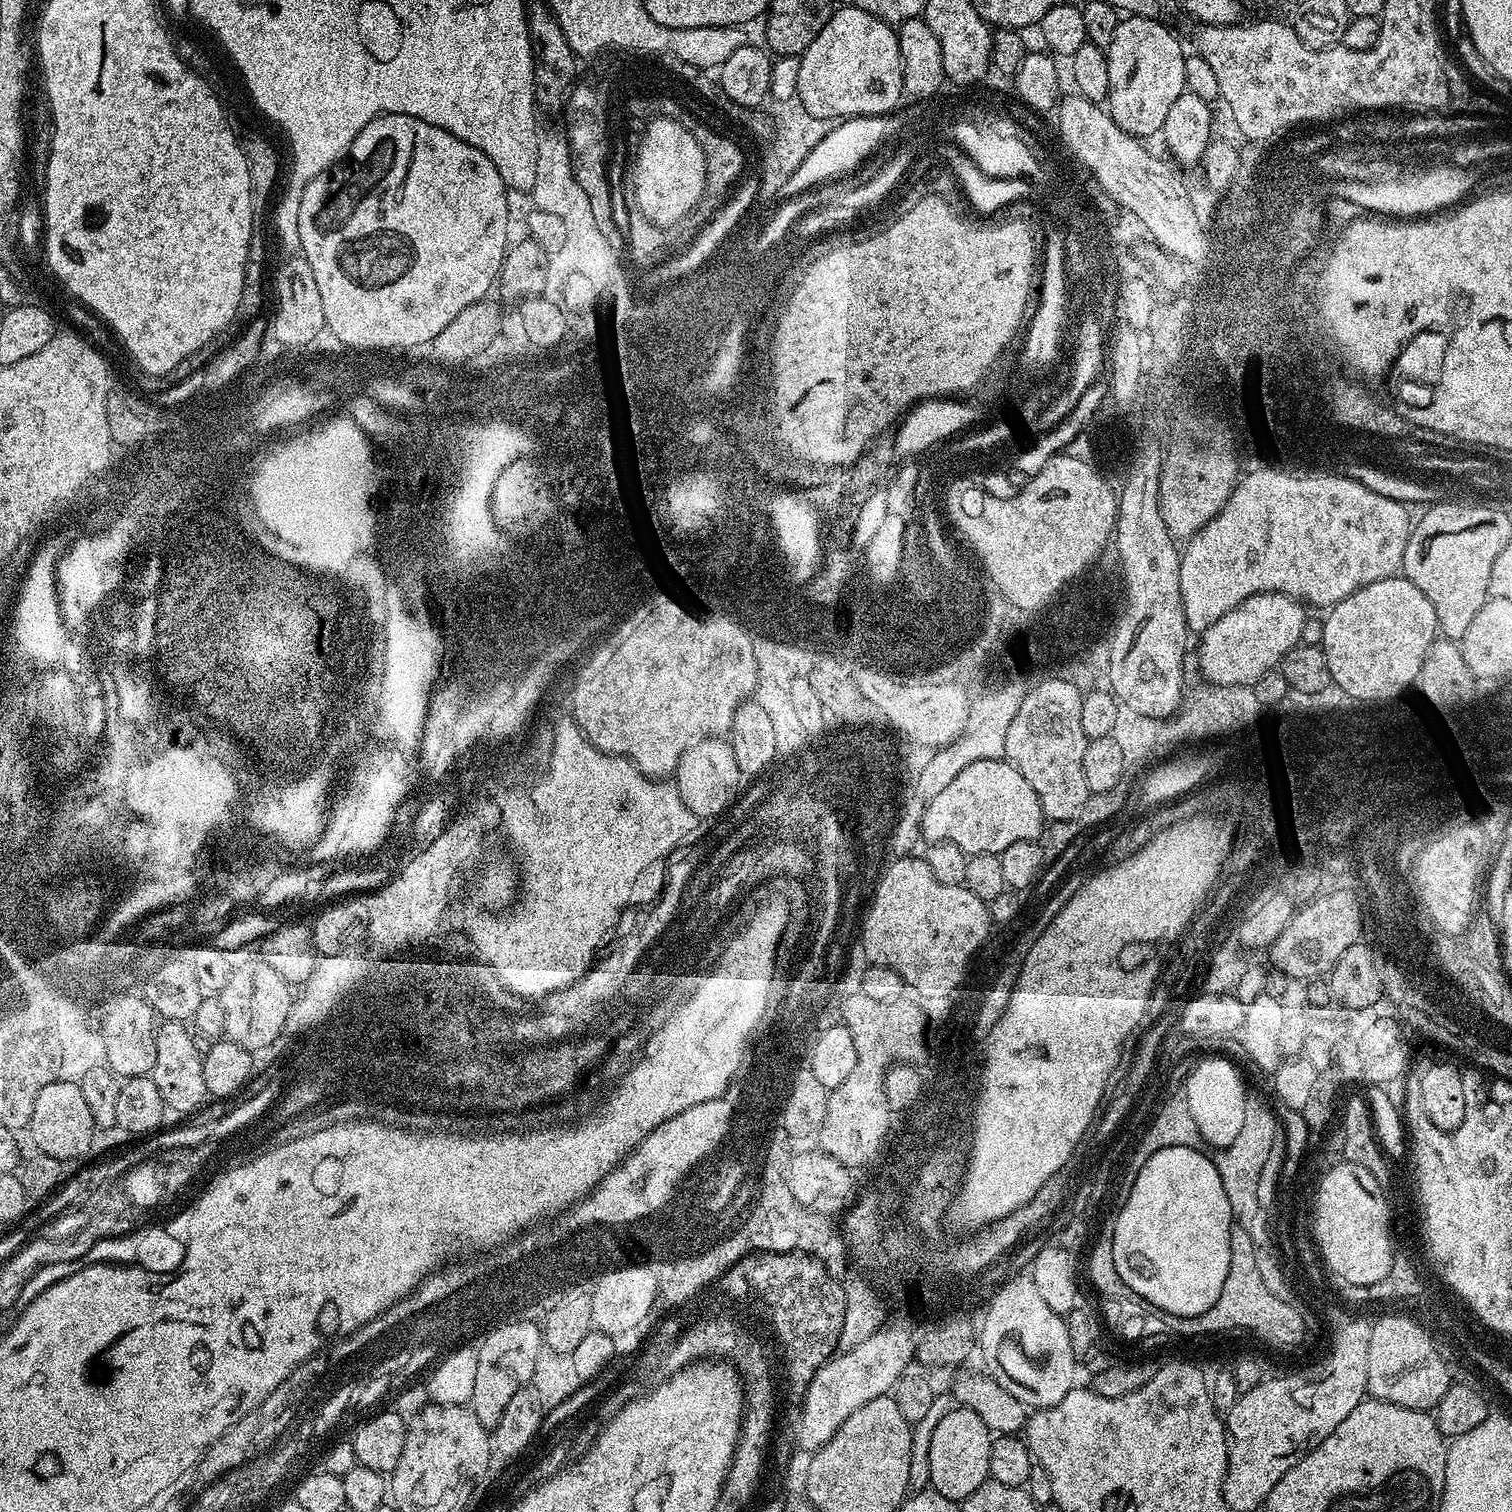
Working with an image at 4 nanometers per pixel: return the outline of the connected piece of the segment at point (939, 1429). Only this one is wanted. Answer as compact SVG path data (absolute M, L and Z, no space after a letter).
M955 1406L948 1414L934 1426L934 1434L930 1434L930 1478L928 1479L931 1491L942 1494L946 1498L957 1502L965 1500L982 1482L989 1479L988 1471L990 1470L990 1446L994 1436L988 1431L986 1422L974 1414L974 1410L963 1406Z

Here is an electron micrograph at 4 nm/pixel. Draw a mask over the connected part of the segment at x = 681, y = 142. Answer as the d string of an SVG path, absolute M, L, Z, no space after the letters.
M657 116L657 124L653 124L648 132L647 140L640 160L634 164L636 171L636 189L632 196L634 206L642 210L651 223L661 226L683 221L691 213L692 207L700 200L700 186L703 184L703 165L700 151L693 144L687 132L680 131L676 124L668 123Z

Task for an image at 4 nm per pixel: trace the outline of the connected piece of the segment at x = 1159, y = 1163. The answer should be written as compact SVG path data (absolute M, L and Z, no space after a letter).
M1186 1146L1158 1150L1142 1166L1125 1200L1124 1216L1118 1222L1117 1265L1124 1272L1126 1283L1137 1292L1144 1292L1148 1305L1169 1317L1200 1316L1210 1310L1210 1306L1218 1302L1218 1294L1222 1294L1230 1270L1234 1213L1215 1159L1203 1154L1199 1148L1188 1149Z

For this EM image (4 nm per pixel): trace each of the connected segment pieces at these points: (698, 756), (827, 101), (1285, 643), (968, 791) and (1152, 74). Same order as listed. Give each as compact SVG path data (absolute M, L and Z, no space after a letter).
M705 738L689 744L674 773L674 783L682 802L686 802L695 816L701 818L727 813L741 791L740 782L742 775L736 764L736 752L724 738Z
M841 7L838 14L833 14L826 26L822 26L818 38L810 42L810 46L800 57L800 81L796 94L798 104L805 108L803 111L816 119L836 122L841 118L883 116L891 113L900 96L905 95L897 29L884 20L874 18L874 14L866 14L866 10Z
M1264 592L1260 596L1251 596L1234 610L1230 610L1218 622L1214 622L1199 637L1200 668L1209 685L1242 686L1253 685L1268 672L1273 671L1283 661L1284 655L1301 643L1304 635L1306 613L1303 612L1301 601L1284 596L1280 592Z
M1001 758L979 760L966 766L966 770L962 770L962 774L958 774L958 778L954 778L954 782L950 782L950 786L946 786L946 790L942 790L942 794L938 794L938 798L934 798L926 806L926 814L920 823L920 835L928 842L949 840L954 842L954 846L973 856L998 854L1013 842L1039 841L1045 828L1046 817L1038 802L1038 794L1034 794L1030 782L1026 782L1026 778L1018 774L1014 765L1008 763L1007 759Z
M1129 15L1121 19L1118 30L1114 30L1114 42L1110 42L1106 53L1109 64L1109 92L1106 99L1106 111L1122 130L1131 136L1145 138L1163 129L1166 114L1170 106L1186 91L1184 86L1184 57L1186 49L1176 41L1176 36L1167 23L1151 20L1142 16Z

